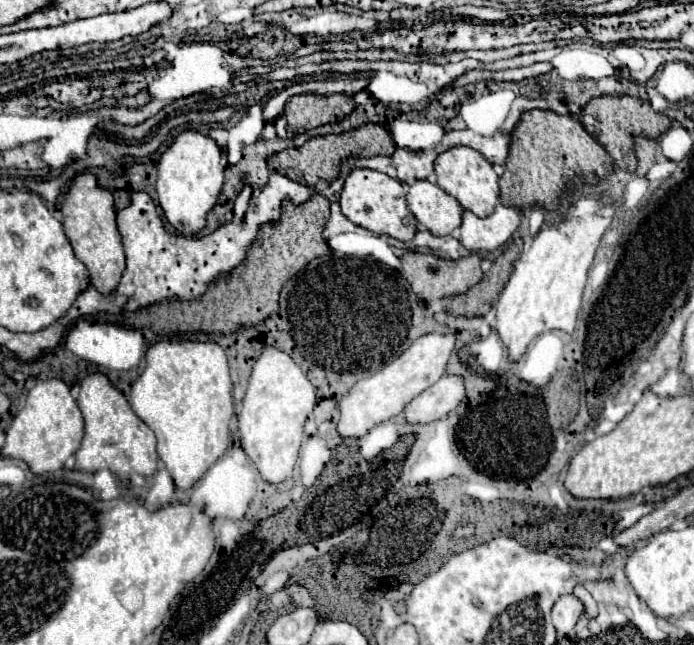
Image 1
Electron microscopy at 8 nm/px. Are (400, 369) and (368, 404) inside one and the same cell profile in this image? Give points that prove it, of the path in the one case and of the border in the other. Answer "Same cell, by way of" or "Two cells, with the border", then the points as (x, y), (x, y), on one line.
Same cell, by way of (381, 385)

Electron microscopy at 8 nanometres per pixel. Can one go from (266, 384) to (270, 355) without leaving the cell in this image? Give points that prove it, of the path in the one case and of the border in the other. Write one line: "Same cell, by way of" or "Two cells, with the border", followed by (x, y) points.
Same cell, by way of (271, 370)

